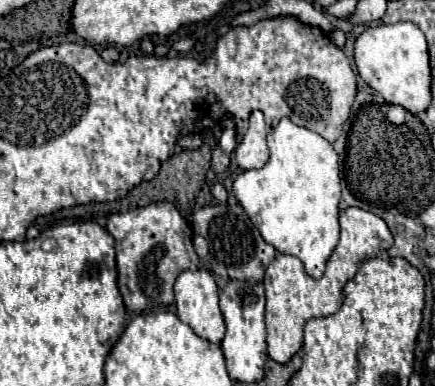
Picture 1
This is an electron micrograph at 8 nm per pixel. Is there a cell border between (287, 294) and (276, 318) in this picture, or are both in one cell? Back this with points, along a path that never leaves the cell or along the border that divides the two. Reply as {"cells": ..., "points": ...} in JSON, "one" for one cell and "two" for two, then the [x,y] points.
{"cells":"one","points":[[281,303],[279,319]]}

